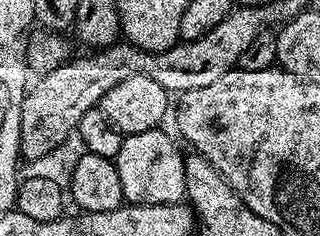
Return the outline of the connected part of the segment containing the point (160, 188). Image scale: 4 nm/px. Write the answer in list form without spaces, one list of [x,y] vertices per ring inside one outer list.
[[[161,128],[143,130],[143,134],[125,136],[115,157],[119,183],[131,204],[180,204],[185,194],[185,156]]]

